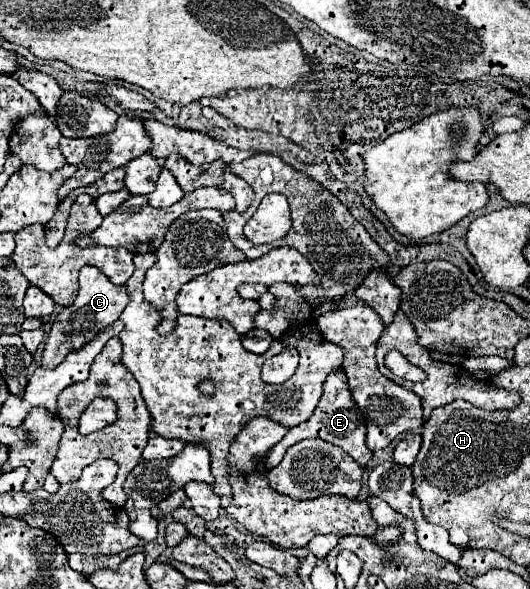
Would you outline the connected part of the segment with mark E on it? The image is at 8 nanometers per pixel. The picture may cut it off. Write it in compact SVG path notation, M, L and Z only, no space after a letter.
M336 371L336 373L328 375L326 383L324 383L324 393L322 393L322 397L320 397L320 405L316 407L312 419L300 423L298 427L292 427L292 429L284 435L284 439L268 453L266 463L268 463L270 469L276 467L276 465L282 461L286 449L292 447L294 443L302 441L302 439L324 439L324 441L328 441L328 443L332 443L332 445L344 449L358 465L364 467L364 465L370 461L370 457L372 457L372 451L366 447L364 437L366 437L366 423L364 423L364 417L360 415L360 409L356 407L352 395L350 395L350 389L348 389L348 385L346 385L346 375L344 375L344 371Z

